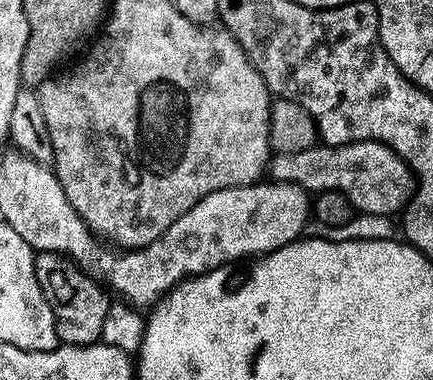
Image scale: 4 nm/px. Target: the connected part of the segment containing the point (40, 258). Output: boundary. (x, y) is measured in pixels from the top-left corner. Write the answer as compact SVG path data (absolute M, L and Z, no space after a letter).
M41 252L36 257L36 277L50 302L50 310L56 323L56 339L60 344L95 344L102 334L102 322L106 322L109 293L95 276L88 275L67 256L56 252Z

